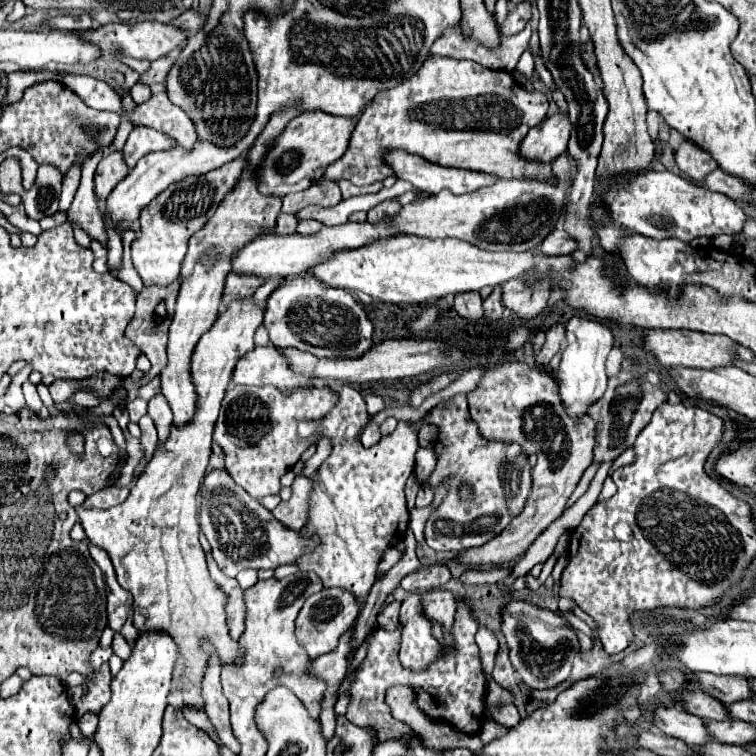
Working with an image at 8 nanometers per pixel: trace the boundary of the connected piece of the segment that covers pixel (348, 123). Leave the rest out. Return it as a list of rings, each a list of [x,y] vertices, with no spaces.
[[[321,111],[293,117],[285,127],[285,131],[275,139],[271,151],[265,153],[267,157],[265,161],[261,161],[261,167],[255,169],[259,191],[263,195],[285,197],[289,193],[299,193],[309,189],[313,183],[321,179],[325,167],[329,167],[347,151],[353,127],[355,127],[353,119],[335,117]]]

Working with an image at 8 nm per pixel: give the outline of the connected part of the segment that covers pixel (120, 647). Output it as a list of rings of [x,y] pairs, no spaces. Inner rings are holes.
[[[117,633],[115,639],[113,639],[113,645],[111,645],[111,647],[113,647],[113,653],[115,653],[117,657],[121,657],[123,661],[129,659],[129,651],[131,651],[131,647],[129,647],[129,643],[123,639],[123,635]]]

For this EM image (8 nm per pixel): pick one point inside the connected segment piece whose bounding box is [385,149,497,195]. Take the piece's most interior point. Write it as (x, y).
(423, 175)

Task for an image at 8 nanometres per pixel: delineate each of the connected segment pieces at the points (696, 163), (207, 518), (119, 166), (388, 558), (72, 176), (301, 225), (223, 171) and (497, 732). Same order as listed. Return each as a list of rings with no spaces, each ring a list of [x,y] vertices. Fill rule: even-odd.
[[[683,141],[675,151],[675,163],[687,177],[695,181],[703,181],[711,171],[717,169],[713,157],[699,147],[693,147],[689,141]]]
[[[213,469],[203,479],[203,485],[199,491],[199,525],[203,525],[203,533],[209,539],[213,557],[227,577],[235,577],[239,571],[243,571],[247,567],[251,567],[251,569],[275,569],[275,567],[285,565],[285,563],[295,563],[295,559],[299,555],[313,551],[313,547],[317,545],[317,537],[307,539],[307,537],[301,537],[297,531],[283,527],[273,517],[273,513],[267,511],[265,507],[261,507],[253,497],[249,497],[249,493],[245,489],[241,489],[225,469]]]
[[[109,151],[99,161],[99,167],[95,173],[95,193],[97,193],[99,203],[103,203],[107,199],[107,195],[115,189],[115,185],[121,179],[127,177],[127,173],[129,173],[129,169],[127,169],[127,163],[125,163],[121,151]]]
[[[389,547],[389,551],[385,551],[383,559],[381,559],[381,571],[389,571],[389,567],[393,567],[403,555],[395,549],[395,547]]]
[[[79,165],[71,167],[69,173],[65,175],[63,179],[63,191],[61,191],[61,203],[59,203],[59,211],[67,213],[71,203],[73,203],[73,197],[75,197],[75,191],[79,187],[79,177],[81,177],[81,171],[79,171]]]
[[[299,221],[295,231],[297,231],[297,233],[303,233],[303,235],[313,235],[313,233],[317,233],[321,227],[323,227],[323,223],[319,223],[319,221]]]
[[[241,155],[241,159],[233,159],[219,169],[197,175],[197,179],[181,179],[181,183],[173,183],[147,207],[141,209],[141,233],[131,245],[131,257],[145,285],[169,285],[179,277],[181,261],[187,251],[187,241],[213,217],[225,195],[233,191],[233,187],[241,179],[245,165],[247,155]]]
[[[485,721],[483,727],[481,727],[481,731],[479,731],[479,737],[481,737],[481,741],[487,745],[487,743],[491,743],[493,739],[497,739],[497,737],[501,737],[501,735],[505,735],[505,733],[507,733],[505,727],[495,725],[495,723],[491,723],[491,721]]]

